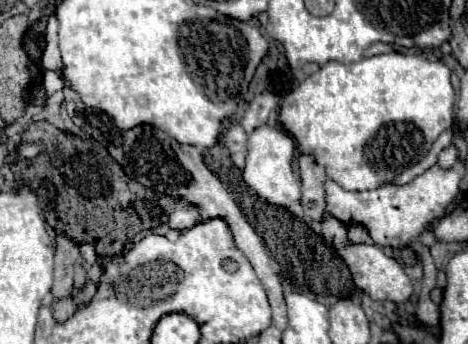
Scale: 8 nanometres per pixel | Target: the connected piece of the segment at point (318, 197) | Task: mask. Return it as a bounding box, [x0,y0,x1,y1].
[300,155,326,221]

